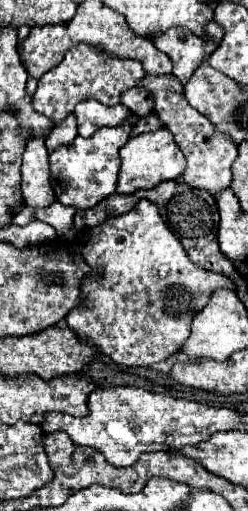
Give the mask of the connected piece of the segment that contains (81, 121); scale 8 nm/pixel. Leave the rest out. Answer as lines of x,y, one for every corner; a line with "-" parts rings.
86,99
76,107
74,115
78,121
78,133
82,137
90,137
100,127
120,125
124,119
128,119
132,115
132,111
126,109
122,103
118,103
114,107
104,107
102,103
98,103
94,99

